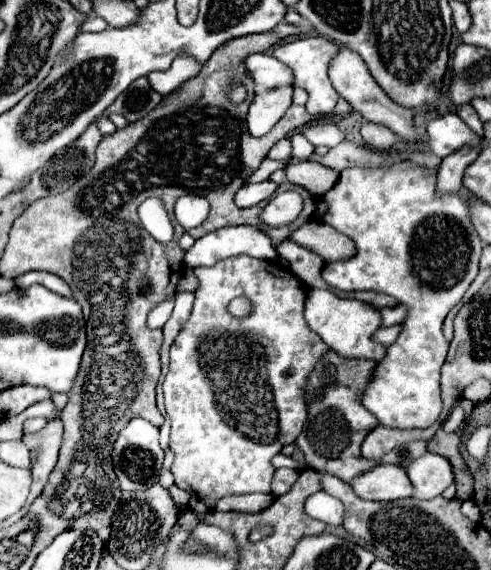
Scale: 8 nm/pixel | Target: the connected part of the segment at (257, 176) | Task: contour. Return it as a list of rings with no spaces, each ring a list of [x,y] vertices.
[[[265,158],[255,171],[255,174],[247,180],[247,182],[263,182],[263,180],[268,180],[270,175],[276,170],[283,169],[287,164],[291,164],[293,158],[288,159],[287,161],[277,161]]]

